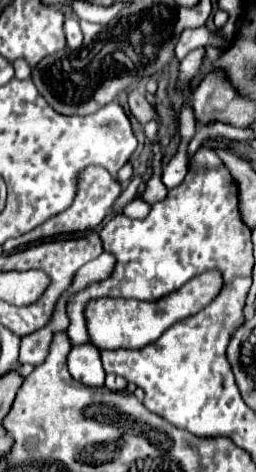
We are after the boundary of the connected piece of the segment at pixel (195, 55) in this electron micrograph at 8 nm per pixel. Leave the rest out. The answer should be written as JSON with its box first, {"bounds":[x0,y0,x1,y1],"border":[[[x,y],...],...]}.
{"bounds":[180,48,205,94],"border":[[[196,48],[194,52],[190,52],[184,60],[182,60],[182,64],[180,64],[180,88],[182,88],[182,92],[186,94],[188,92],[188,82],[190,82],[190,78],[194,78],[196,74],[198,74],[198,68],[200,68],[200,64],[202,64],[202,58],[204,58],[205,50],[204,48]]]}

